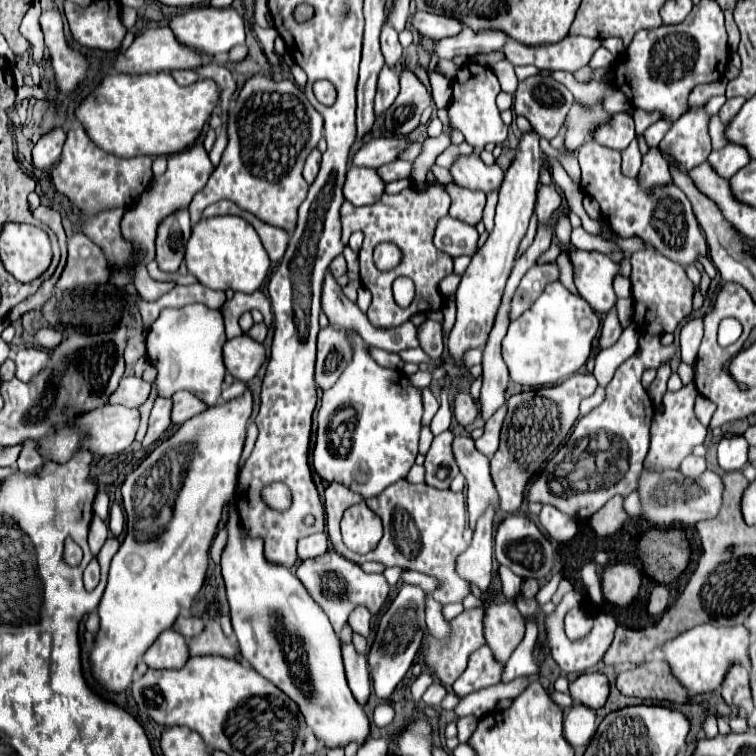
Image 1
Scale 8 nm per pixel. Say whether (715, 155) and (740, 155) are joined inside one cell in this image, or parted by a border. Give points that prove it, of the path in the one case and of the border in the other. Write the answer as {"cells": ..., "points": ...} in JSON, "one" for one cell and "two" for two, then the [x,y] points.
{"cells":"one","points":[[717,165],[727,158]]}

